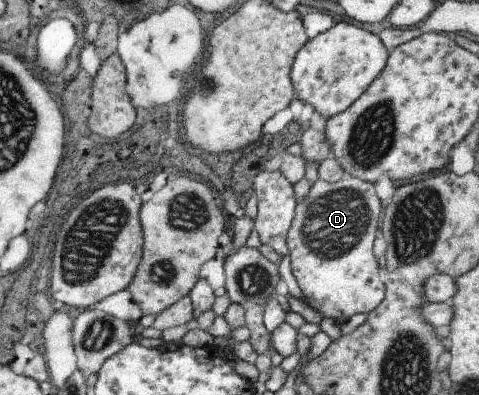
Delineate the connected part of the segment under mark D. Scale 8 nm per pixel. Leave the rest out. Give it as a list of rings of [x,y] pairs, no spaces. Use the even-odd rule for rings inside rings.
[[[347,174],[334,184],[318,179],[312,185],[310,194],[297,206],[295,222],[287,236],[291,269],[303,293],[302,300],[320,313],[322,319],[329,318],[342,324],[352,315],[370,315],[387,298],[385,272],[374,255],[374,241],[378,235],[378,227],[382,227],[378,222],[384,217],[384,205],[378,195],[374,184]]]

